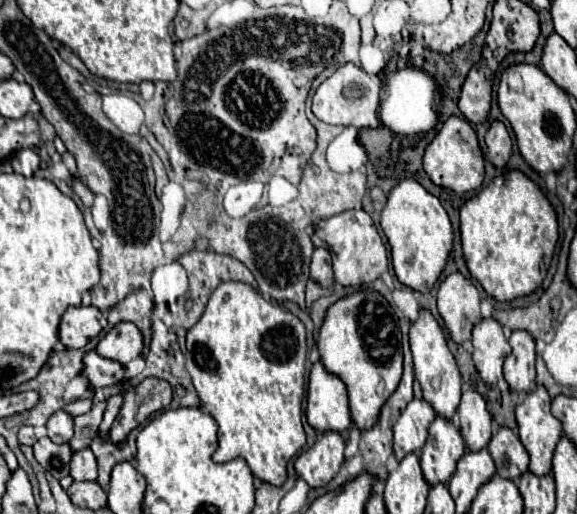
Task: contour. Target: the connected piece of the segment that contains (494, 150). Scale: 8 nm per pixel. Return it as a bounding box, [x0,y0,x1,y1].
[485,121,513,171]

